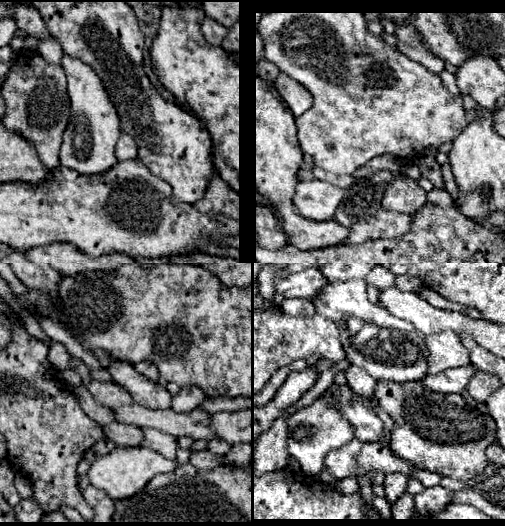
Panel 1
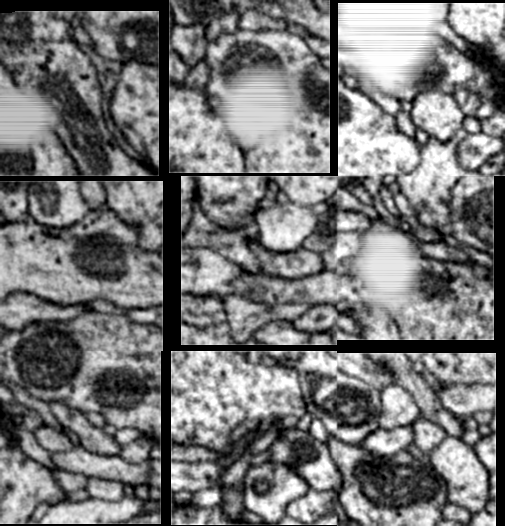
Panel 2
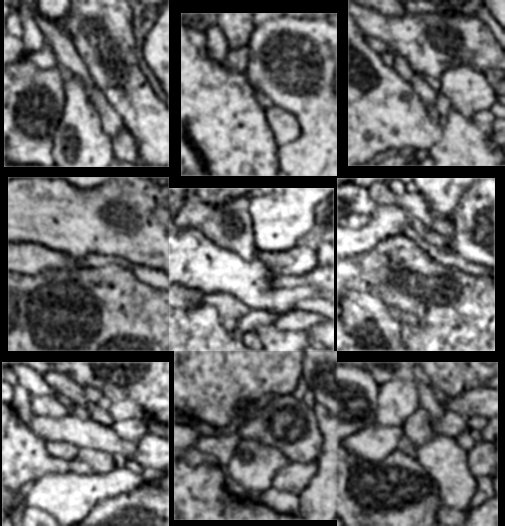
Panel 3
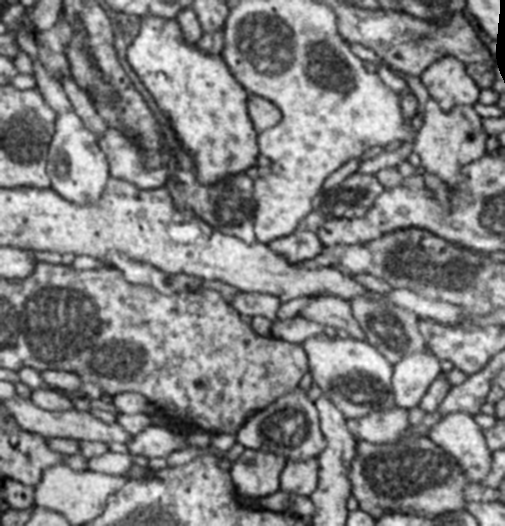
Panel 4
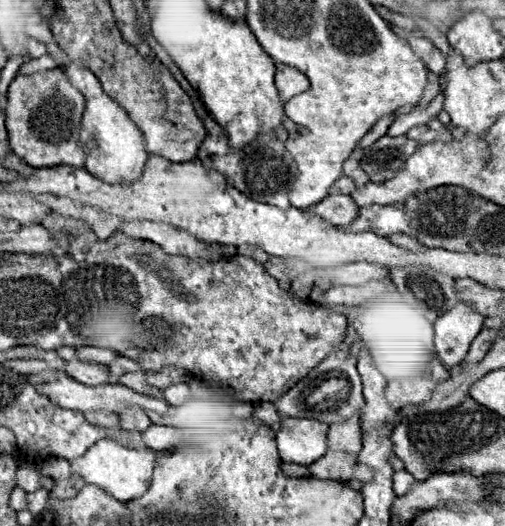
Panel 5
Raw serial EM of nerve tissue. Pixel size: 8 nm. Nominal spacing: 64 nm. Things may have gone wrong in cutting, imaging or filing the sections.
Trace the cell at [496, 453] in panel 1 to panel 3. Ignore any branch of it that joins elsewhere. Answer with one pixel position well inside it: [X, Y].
[449, 517]

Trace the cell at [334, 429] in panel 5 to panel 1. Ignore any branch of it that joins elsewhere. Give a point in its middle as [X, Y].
[357, 457]

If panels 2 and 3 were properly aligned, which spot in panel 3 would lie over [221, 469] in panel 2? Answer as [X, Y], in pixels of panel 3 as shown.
[210, 436]

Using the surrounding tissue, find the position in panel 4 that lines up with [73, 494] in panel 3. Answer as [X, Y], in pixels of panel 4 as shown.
[83, 491]

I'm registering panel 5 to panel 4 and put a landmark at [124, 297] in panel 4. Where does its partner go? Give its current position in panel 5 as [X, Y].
[161, 270]

